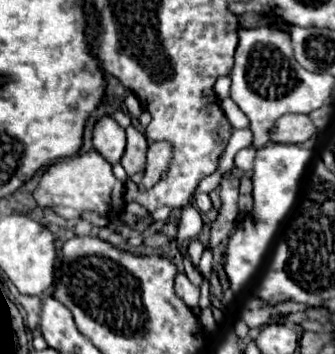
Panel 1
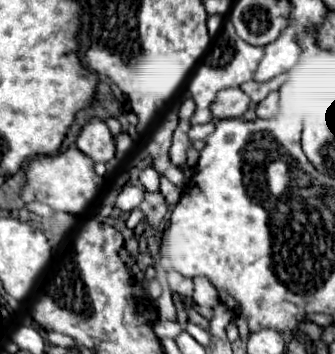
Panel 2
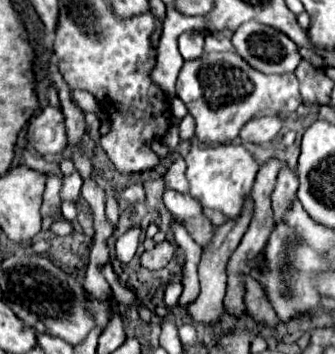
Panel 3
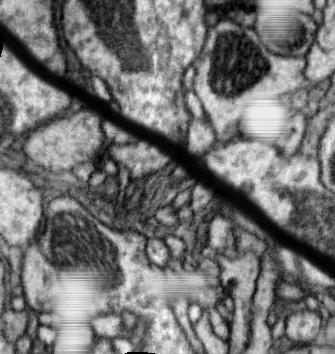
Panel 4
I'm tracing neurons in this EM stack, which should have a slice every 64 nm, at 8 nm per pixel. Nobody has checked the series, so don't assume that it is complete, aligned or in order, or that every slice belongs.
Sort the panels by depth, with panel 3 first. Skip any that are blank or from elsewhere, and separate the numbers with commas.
3, 4, 1, 2

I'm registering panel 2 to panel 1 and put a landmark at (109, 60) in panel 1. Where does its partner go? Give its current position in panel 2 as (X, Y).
(90, 58)

